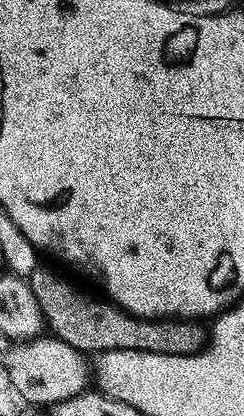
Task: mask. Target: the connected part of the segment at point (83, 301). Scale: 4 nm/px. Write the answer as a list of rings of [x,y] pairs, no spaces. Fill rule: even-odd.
[[[45,266],[34,270],[27,279],[50,333],[81,353],[131,350],[163,355],[191,355],[202,353],[206,349],[209,332],[198,321],[139,318],[109,300],[101,298],[101,301],[97,301],[87,296]]]

